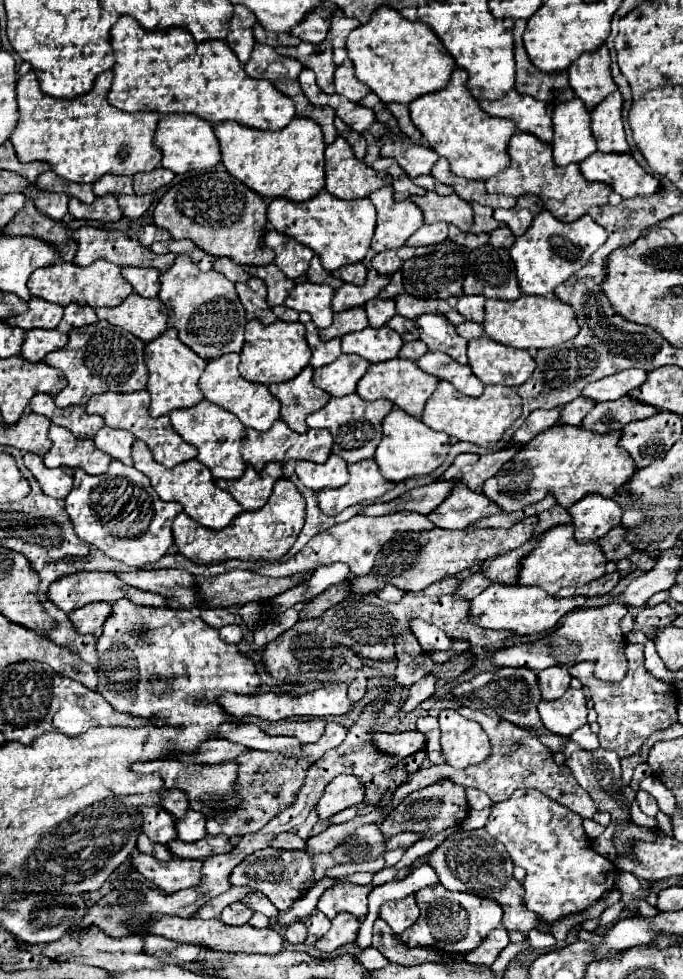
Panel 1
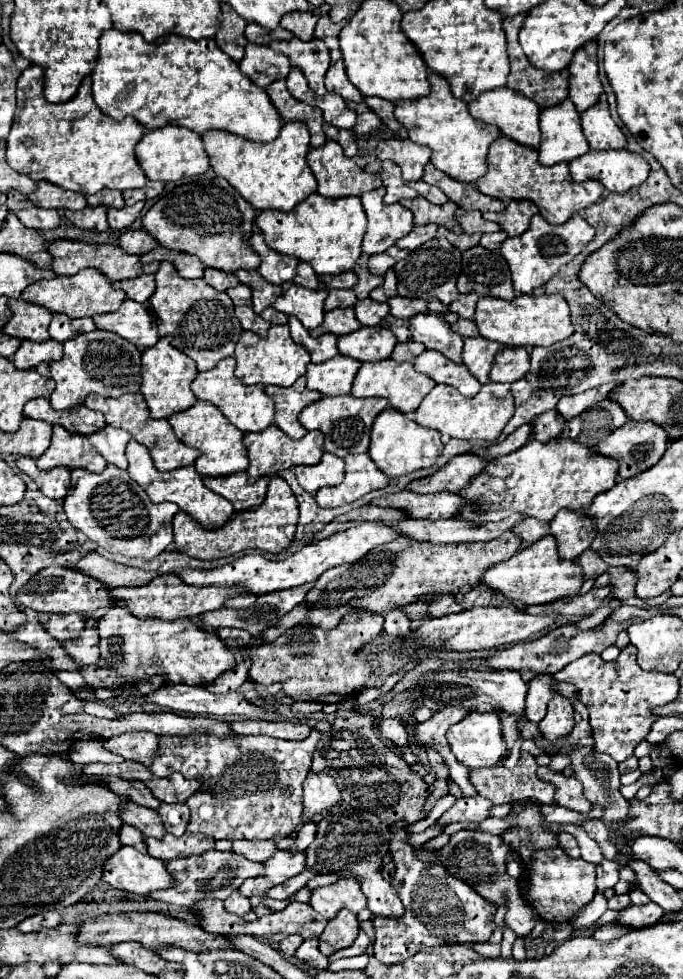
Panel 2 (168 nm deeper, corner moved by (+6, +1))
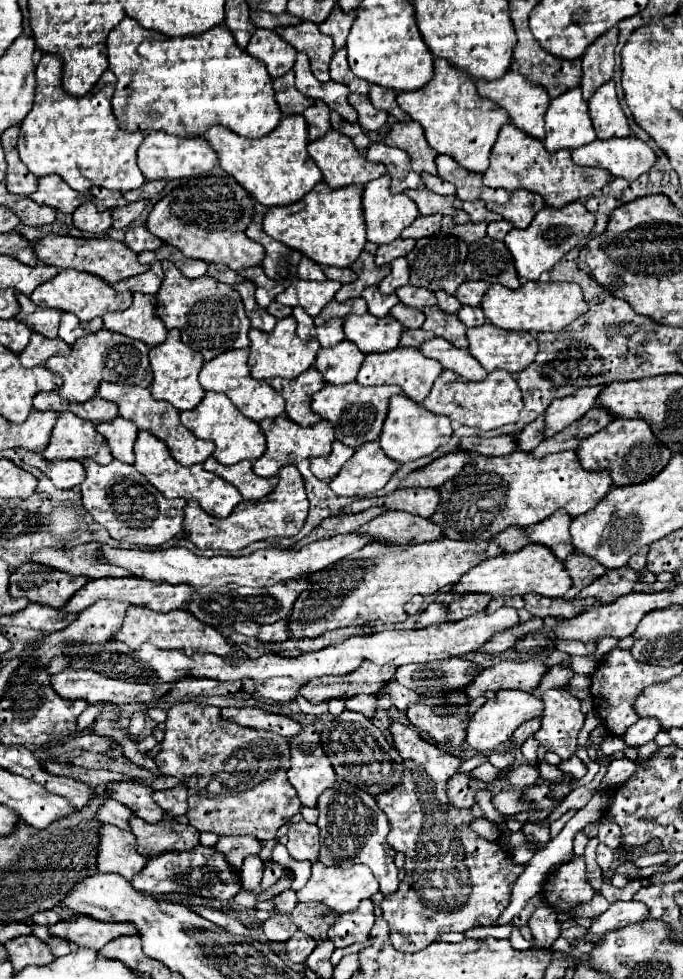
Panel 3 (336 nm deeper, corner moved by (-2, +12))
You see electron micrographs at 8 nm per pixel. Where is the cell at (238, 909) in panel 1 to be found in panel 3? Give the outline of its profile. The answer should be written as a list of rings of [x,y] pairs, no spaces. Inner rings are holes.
[[[247,856],[241,866],[241,890],[243,892],[259,892],[261,888],[261,874],[263,874],[263,862],[259,856]]]

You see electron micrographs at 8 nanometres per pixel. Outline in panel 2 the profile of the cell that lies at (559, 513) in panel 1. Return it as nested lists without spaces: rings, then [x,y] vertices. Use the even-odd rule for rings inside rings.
[[[525,517],[511,531],[515,531],[515,535],[519,535],[519,539],[521,539],[519,549],[525,549],[525,547],[533,545],[535,541],[543,539],[545,535],[549,535],[549,523],[539,523],[539,521],[531,519],[531,517]]]

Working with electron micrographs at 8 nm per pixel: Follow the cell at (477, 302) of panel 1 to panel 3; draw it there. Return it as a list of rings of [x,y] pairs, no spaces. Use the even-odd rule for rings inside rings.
[[[479,280],[479,282],[463,282],[463,284],[457,288],[455,296],[457,296],[457,300],[459,300],[461,304],[465,304],[465,306],[479,306],[485,292],[487,292],[487,284],[483,284],[481,280]]]

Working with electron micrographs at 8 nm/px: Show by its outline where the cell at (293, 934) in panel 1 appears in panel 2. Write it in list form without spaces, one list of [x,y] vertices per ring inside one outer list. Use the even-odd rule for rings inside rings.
[[[289,935],[289,937],[285,937],[285,939],[279,943],[279,951],[281,951],[285,957],[293,957],[301,943],[303,943],[303,939],[301,939],[299,935]]]

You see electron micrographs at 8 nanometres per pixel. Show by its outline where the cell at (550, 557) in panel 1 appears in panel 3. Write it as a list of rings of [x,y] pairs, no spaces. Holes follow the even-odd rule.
[[[527,544],[525,548],[521,548],[515,554],[503,554],[499,558],[489,558],[483,564],[471,568],[471,572],[467,572],[463,576],[463,580],[459,580],[459,584],[453,586],[453,590],[461,592],[461,594],[487,592],[493,598],[529,594],[529,592],[557,598],[557,596],[563,596],[569,588],[571,588],[571,576],[567,574],[567,568],[543,544]]]

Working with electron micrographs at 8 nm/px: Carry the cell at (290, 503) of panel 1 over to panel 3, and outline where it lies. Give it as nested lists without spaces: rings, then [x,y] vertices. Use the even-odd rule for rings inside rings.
[[[283,466],[279,472],[279,484],[275,486],[273,496],[259,502],[245,502],[243,506],[239,504],[231,512],[231,516],[223,520],[209,516],[197,502],[187,502],[187,506],[183,508],[185,512],[183,532],[201,550],[217,548],[217,550],[237,552],[255,540],[267,540],[271,536],[279,536],[279,538],[295,536],[303,528],[307,510],[309,510],[309,502],[305,496],[305,486],[303,486],[303,478],[299,470],[295,466]]]

